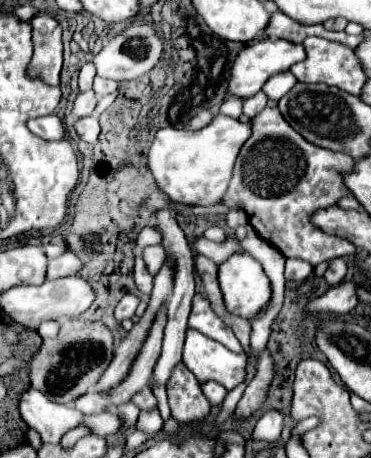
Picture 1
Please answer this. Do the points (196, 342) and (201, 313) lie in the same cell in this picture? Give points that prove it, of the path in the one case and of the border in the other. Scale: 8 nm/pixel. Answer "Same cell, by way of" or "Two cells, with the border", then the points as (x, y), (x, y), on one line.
Two cells, with the border (188, 328), (204, 333), (207, 337), (222, 343), (227, 349), (234, 351), (234, 353), (244, 352)

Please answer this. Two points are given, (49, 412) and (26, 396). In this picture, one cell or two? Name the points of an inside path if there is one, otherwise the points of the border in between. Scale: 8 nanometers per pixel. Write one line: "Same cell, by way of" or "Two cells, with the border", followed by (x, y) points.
Same cell, by way of (38, 403)

